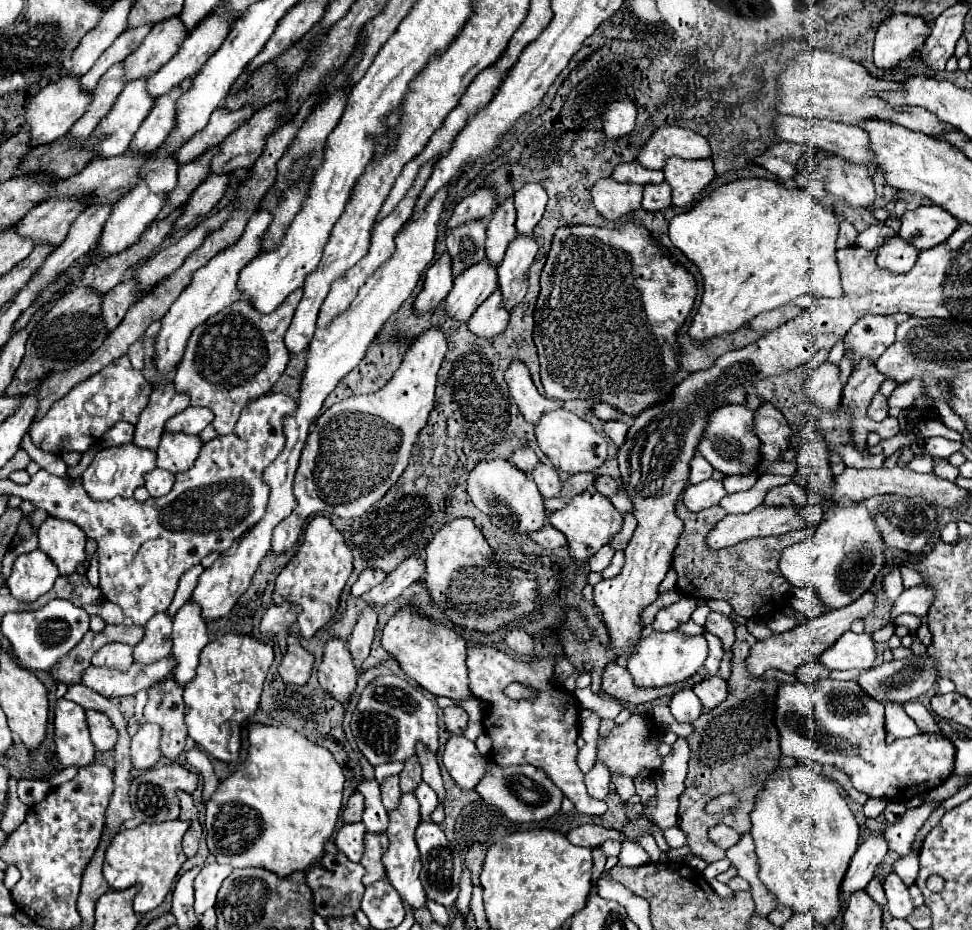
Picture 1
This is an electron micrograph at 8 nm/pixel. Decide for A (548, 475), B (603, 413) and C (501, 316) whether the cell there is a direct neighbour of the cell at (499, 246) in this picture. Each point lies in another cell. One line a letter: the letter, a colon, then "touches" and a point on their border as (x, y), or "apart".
A: apart
B: apart
C: apart

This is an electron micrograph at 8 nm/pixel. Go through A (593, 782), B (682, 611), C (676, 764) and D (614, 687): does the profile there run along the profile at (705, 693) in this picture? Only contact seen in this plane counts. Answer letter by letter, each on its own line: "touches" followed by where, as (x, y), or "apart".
A: apart
B: apart
C: apart
D: touches (698, 682)

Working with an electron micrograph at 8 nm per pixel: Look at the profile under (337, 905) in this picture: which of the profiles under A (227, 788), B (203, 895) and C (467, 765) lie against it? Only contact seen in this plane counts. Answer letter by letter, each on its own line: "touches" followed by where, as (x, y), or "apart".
A: touches (315, 861)
B: apart
C: apart

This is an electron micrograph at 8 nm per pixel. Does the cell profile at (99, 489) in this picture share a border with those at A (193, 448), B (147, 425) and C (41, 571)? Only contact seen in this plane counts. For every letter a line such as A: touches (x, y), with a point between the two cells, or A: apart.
A: touches (156, 458)
B: touches (143, 447)
C: apart

